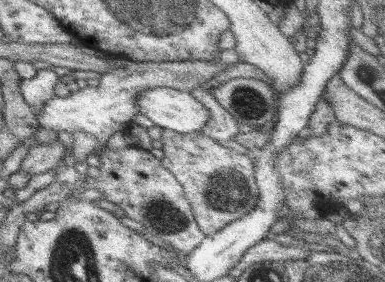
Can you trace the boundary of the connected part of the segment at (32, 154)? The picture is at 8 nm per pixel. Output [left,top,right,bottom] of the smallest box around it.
[18,140,64,175]

